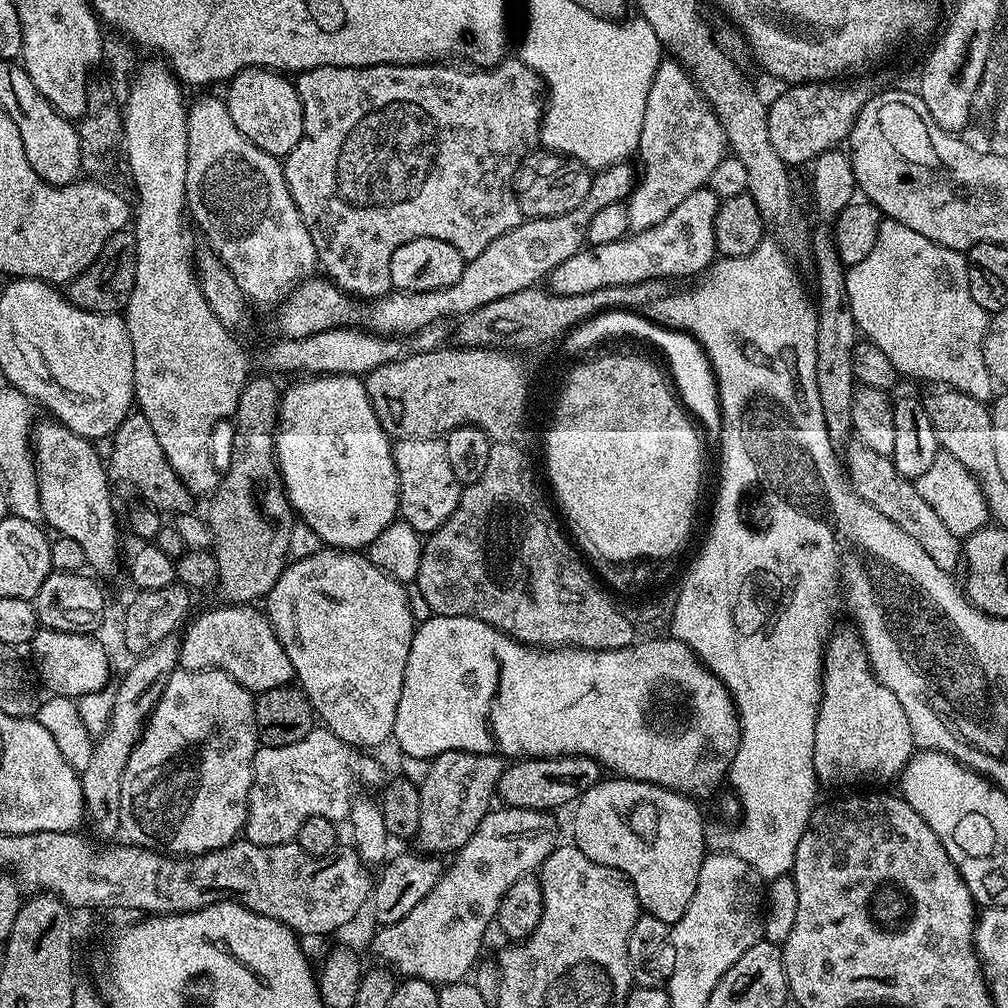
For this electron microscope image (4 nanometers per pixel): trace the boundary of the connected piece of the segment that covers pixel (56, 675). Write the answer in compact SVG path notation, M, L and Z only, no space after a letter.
M41 627L30 643L32 656L36 659L34 668L38 673L39 683L43 687L45 684L49 693L71 698L104 688L109 683L108 652L96 638L92 634L59 632L53 628Z

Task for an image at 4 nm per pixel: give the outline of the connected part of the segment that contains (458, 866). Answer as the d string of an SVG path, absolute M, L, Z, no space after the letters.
M500 806L489 810L482 818L478 830L470 834L466 846L455 853L452 865L443 869L440 881L402 918L393 924L383 925L380 933L372 940L372 952L381 965L387 966L393 973L407 978L413 976L437 986L458 983L477 967L480 947L484 944L484 935L488 932L488 923L496 919L499 902L506 890L523 876L535 873L544 859L558 847L556 824L547 812L535 812L525 808Z

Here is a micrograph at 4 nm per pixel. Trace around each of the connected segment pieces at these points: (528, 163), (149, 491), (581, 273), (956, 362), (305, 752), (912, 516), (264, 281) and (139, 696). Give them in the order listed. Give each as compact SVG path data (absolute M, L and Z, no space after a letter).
M540 150L525 156L520 167L516 169L514 181L516 201L521 213L533 220L561 216L584 203L592 185L592 177L593 173L571 156Z
M133 410L124 421L115 425L111 433L112 464L110 460L110 476L124 488L137 492L145 505L159 510L161 513L171 514L191 513L194 497L184 483L174 474L170 462L166 462L166 454L162 454L162 446L158 442L158 434L154 434L154 426L139 410Z
M699 188L690 194L690 198L674 206L674 210L670 210L670 214L666 214L658 226L632 232L618 242L606 242L595 245L591 250L575 252L569 260L562 262L562 266L552 271L551 291L573 296L606 286L637 284L647 280L673 278L672 276L699 277L707 272L718 256L714 218L720 209L720 201L720 197L715 196L711 188Z
M885 219L878 230L877 241L864 261L849 267L844 277L850 310L854 310L856 327L867 339L890 358L894 370L901 377L929 380L932 386L947 386L968 392L974 398L991 401L994 381L984 361L983 342L990 314L970 294L968 257L963 252L930 242L910 226Z
M313 726L310 734L302 742L294 742L294 746L257 747L243 839L258 846L286 844L295 841L298 830L315 816L333 822L347 821L360 780L364 784L381 783L380 764L368 756L371 755L342 742L323 726Z
M852 442L847 445L848 460L846 456L846 475L857 496L861 496L866 503L874 506L878 514L890 518L898 530L906 530L930 559L938 565L938 570L949 574L955 573L962 564L962 540L961 537L950 534L950 529L944 525L942 518L938 518L935 512L918 494L916 482L906 479L894 466L891 456L878 454L878 450L870 450L870 446L859 442Z
M204 96L191 101L188 113L186 162L187 211L204 231L207 247L230 270L234 282L253 305L275 309L303 280L317 271L318 261L310 230L294 206L286 186L283 163L254 146L230 118L223 99Z
M179 635L162 638L158 646L137 656L131 662L132 669L124 676L120 686L115 687L113 713L109 724L95 741L90 764L80 773L80 785L84 791L84 810L87 823L100 836L117 835L120 832L120 807L122 806L122 774L130 754L144 735L144 725L164 694L164 684L180 668Z

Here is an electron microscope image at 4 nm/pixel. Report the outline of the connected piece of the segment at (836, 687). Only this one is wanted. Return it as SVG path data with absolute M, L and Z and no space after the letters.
M855 627L838 628L829 635L824 645L824 681L820 691L820 709L818 710L818 718L814 726L814 770L816 771L816 779L821 785L872 784L868 786L884 786L887 780L895 781L899 777L904 767L908 764L908 759L914 754L910 722L906 722L906 710L902 710L902 702L898 702L898 698L894 698L894 694L890 694L890 690L886 686L882 686L880 679L872 675L872 667L864 649L864 642L860 639L859 631Z

